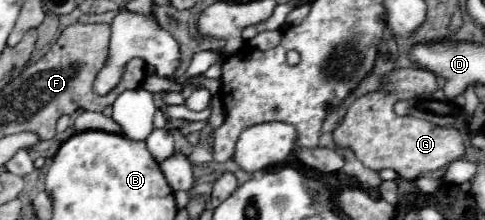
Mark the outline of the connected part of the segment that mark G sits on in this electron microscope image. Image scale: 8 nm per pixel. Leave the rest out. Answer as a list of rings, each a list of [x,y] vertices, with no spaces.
[[[393,68],[383,76],[379,90],[357,98],[347,108],[341,124],[333,130],[335,146],[351,148],[355,156],[371,170],[391,168],[407,180],[435,172],[445,164],[461,158],[465,154],[465,140],[459,128],[437,126],[415,116],[397,116],[393,110],[395,102],[405,98],[429,98],[437,88],[437,78],[427,70]]]

